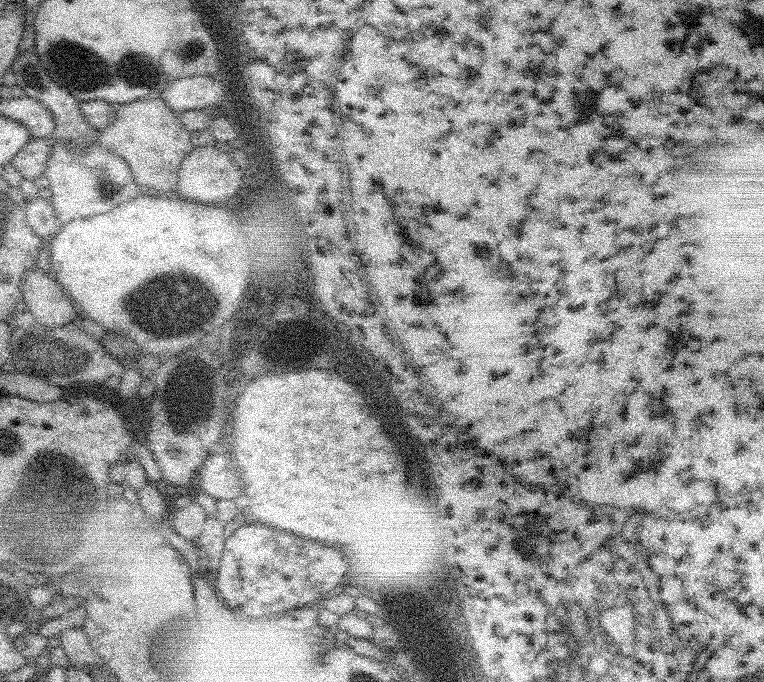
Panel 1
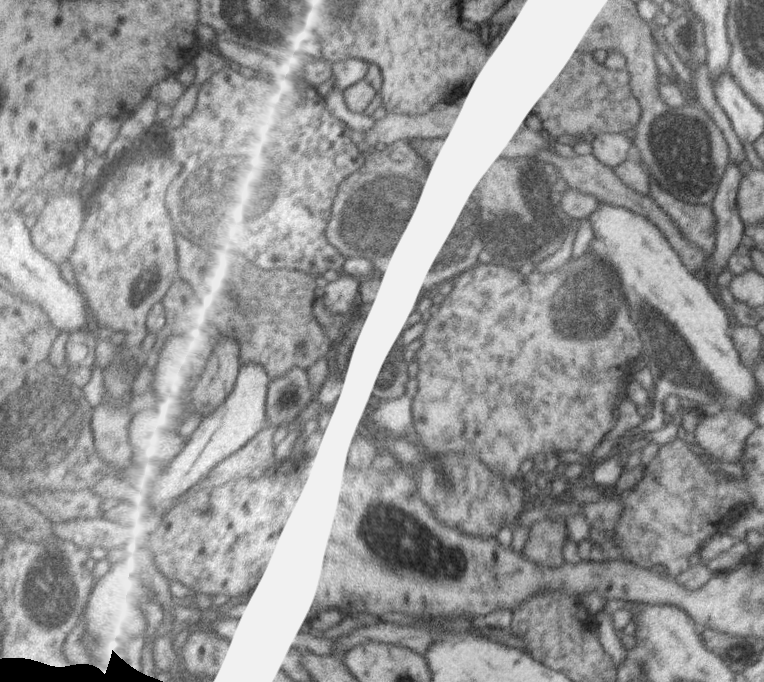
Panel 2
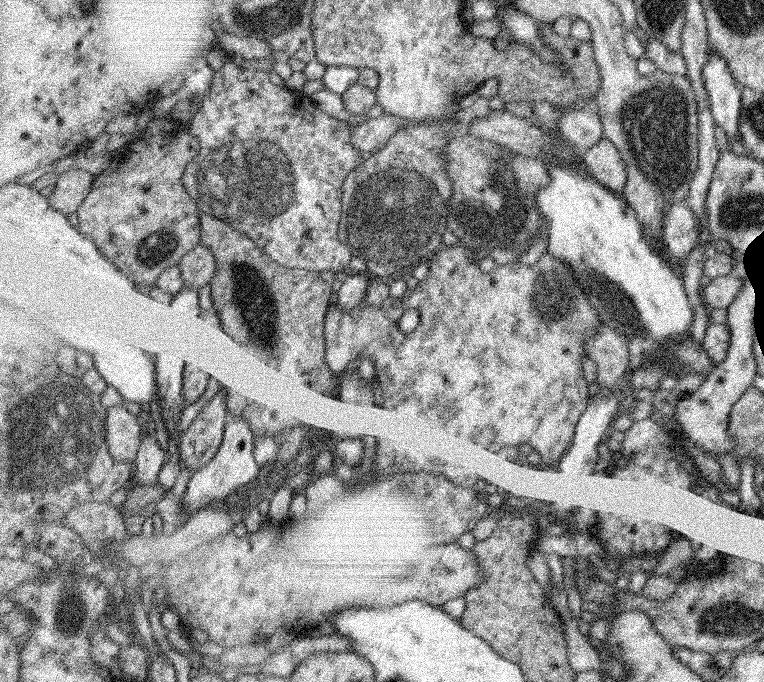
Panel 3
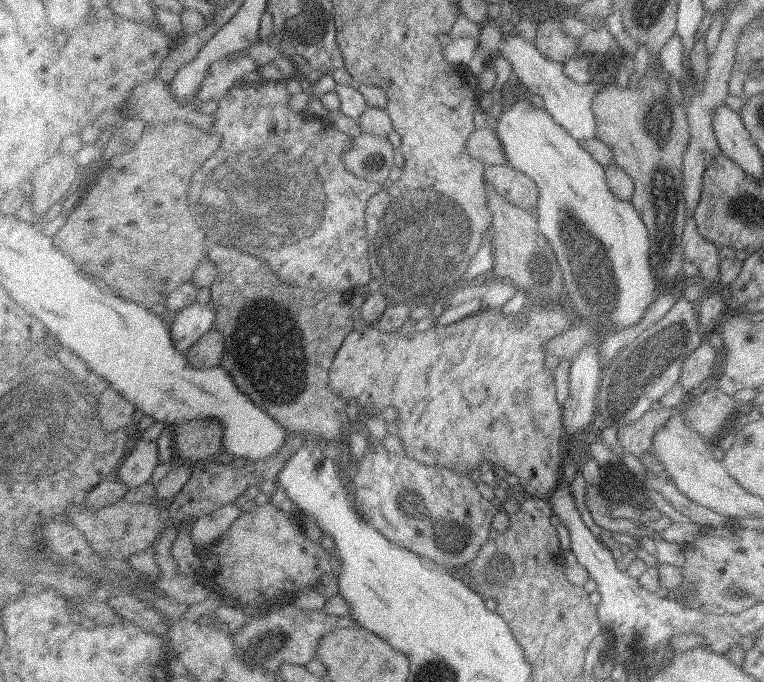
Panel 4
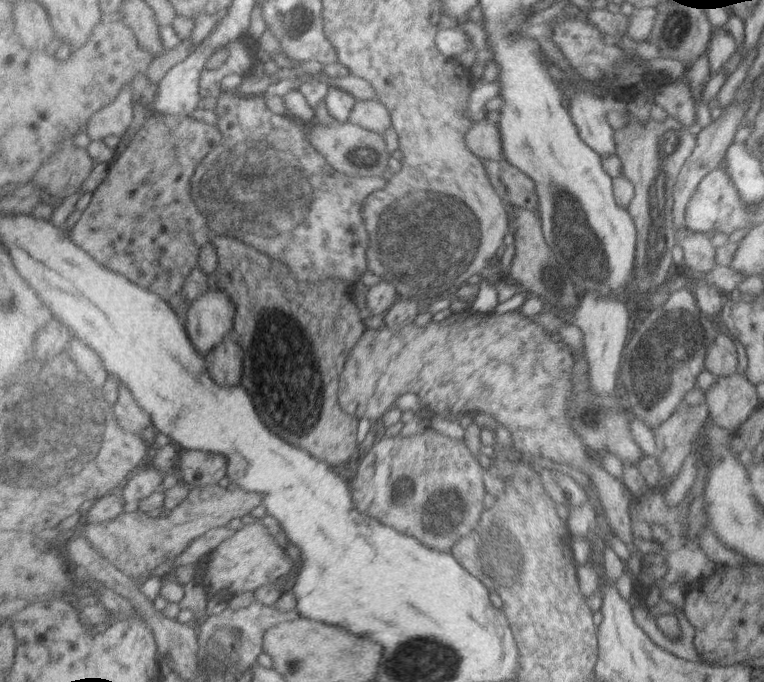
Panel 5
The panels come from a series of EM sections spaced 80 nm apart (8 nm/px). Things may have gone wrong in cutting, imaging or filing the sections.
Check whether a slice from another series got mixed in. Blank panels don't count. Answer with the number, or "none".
1

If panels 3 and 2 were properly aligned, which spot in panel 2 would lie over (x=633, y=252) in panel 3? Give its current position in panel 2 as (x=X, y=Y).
(x=661, y=259)

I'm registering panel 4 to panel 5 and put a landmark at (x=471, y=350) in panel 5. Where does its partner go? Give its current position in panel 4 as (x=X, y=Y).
(x=460, y=375)

